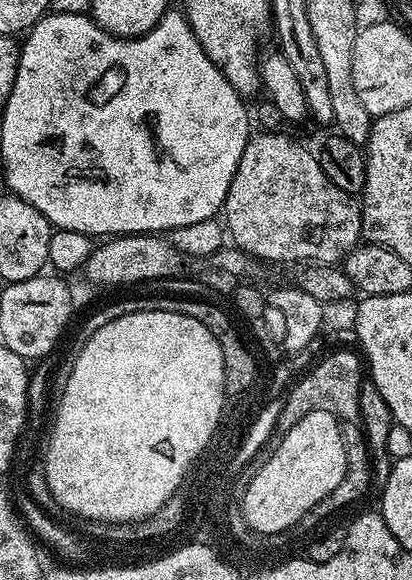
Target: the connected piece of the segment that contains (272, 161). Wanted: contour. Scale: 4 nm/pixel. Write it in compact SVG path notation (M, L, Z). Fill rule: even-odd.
M255 132L244 147L244 155L240 155L240 167L236 167L236 175L232 175L232 187L228 187L224 229L237 248L262 263L298 261L308 265L338 265L360 244L362 206L324 175L317 156L300 142L282 133Z

